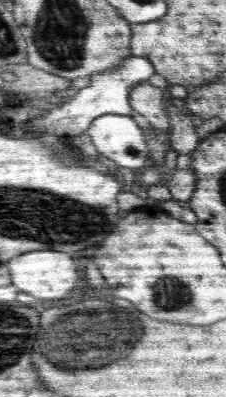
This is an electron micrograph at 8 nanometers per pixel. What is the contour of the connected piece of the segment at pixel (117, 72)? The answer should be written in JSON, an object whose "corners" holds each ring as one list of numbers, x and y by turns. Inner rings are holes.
{"corners":[[131,54,118,65,118,68,94,73,89,77,89,86,83,87,71,97,63,98,59,107,48,109,43,115,31,119,21,127,21,130,39,130,54,136,74,137,85,133,93,119,105,113,133,117,136,111,130,105,130,89,138,82,147,81,153,73,156,73,156,69,149,59]]}

